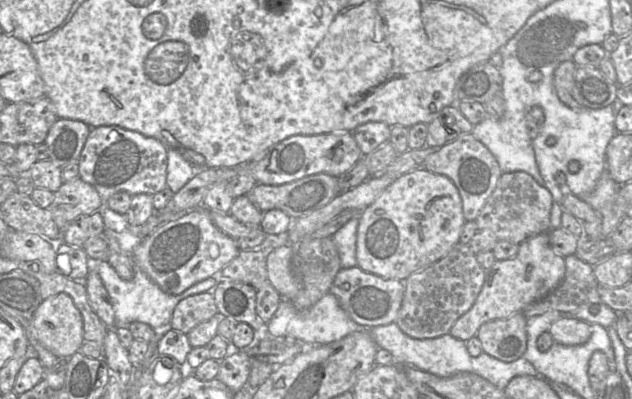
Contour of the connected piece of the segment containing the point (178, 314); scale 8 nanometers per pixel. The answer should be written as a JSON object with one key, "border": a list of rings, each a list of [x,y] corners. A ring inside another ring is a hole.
{"border":[[[203,292],[181,300],[175,307],[170,328],[188,334],[193,328],[218,314],[212,292]]]}

